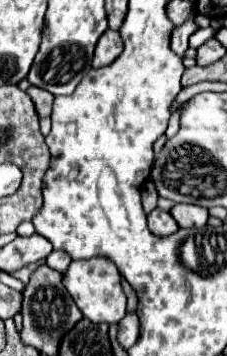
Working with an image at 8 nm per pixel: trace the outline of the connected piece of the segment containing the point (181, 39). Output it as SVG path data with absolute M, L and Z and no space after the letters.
M189 17L189 21L185 21L183 25L177 25L171 33L171 49L177 53L177 55L185 55L187 51L187 39L199 29L199 25L195 23L195 17Z

